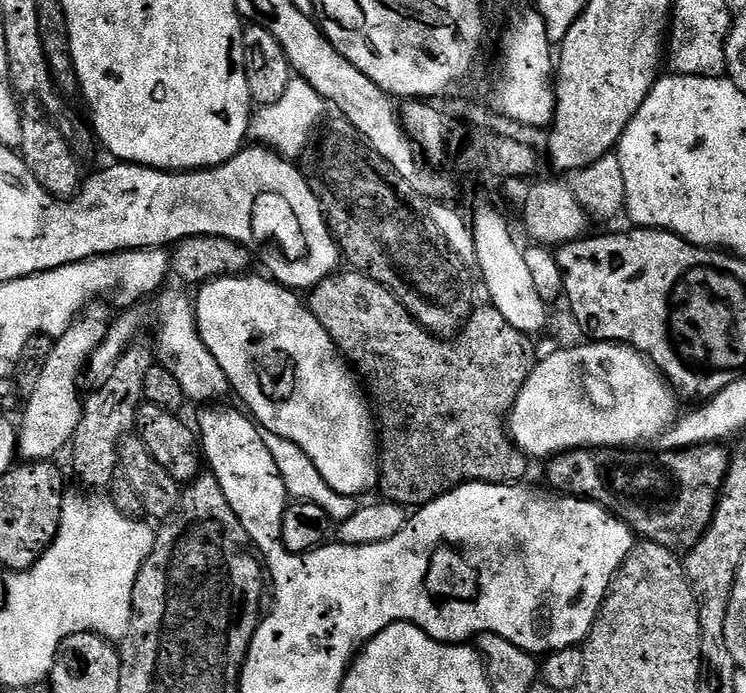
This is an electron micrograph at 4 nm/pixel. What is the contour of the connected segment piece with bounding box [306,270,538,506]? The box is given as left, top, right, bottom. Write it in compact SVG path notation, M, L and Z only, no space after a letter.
M337 271L333 275L327 276L322 282L318 282L315 288L307 293L306 303L314 314L314 318L318 318L322 330L326 330L326 334L330 334L330 338L336 344L337 353L345 357L349 365L358 373L359 379L370 397L370 404L374 409L374 420L378 425L378 463L380 465L378 489L380 488L381 494L384 495L381 497L393 504L423 506L463 484L515 484L523 481L527 477L524 475L528 472L530 460L521 452L518 445L512 442L507 423L522 386L530 378L532 369L538 363L536 348L532 345L533 337L527 332L510 326L510 322L506 322L506 318L502 318L502 314L498 314L496 308L476 306L473 307L471 316L468 317L463 328L456 333L454 339L451 342L445 342L443 339L433 336L428 329L423 328L402 306L399 298L390 290L386 290L386 286L374 282L374 278L370 278L361 272L344 271Z

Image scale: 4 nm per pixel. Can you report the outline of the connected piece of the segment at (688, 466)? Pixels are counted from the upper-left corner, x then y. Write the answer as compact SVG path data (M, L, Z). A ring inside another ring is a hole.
M723 443L700 444L697 448L679 450L656 450L656 464L638 464L638 450L632 450L632 462L628 464L628 450L624 448L608 448L608 460L602 458L602 468L606 470L602 482L608 482L606 502L610 504L610 512L632 529L637 537L654 542L658 546L666 546L677 554L687 554L700 541L702 534L710 526L714 518L714 510L720 501L720 491L728 473L730 452ZM656 472L666 472L666 478L658 478Z

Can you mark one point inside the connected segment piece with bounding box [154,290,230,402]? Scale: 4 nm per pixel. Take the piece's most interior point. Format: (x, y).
(178, 339)

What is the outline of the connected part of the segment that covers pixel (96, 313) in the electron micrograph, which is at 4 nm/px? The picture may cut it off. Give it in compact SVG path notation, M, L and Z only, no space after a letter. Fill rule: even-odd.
M103 303L89 304L53 343L46 358L46 366L42 366L42 374L38 382L34 382L34 390L27 393L18 416L20 424L18 420L16 438L16 450L21 461L52 460L63 448L65 451L71 445L72 435L74 430L78 430L84 409L82 392L80 396L80 375L85 375L92 351L104 341L108 333L110 315L100 304Z

